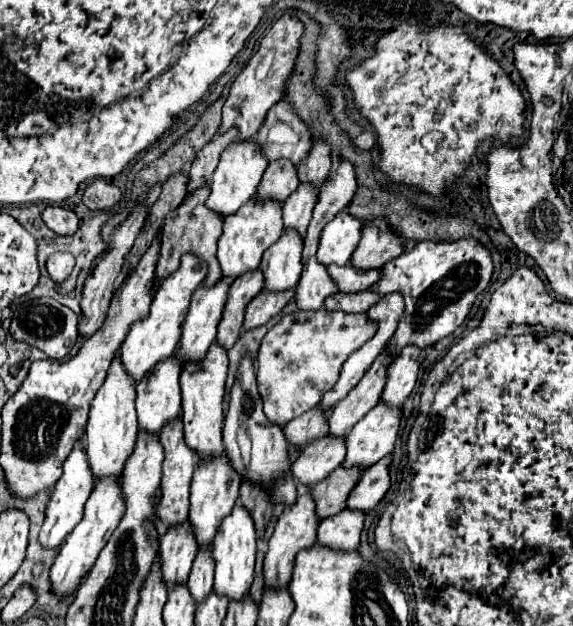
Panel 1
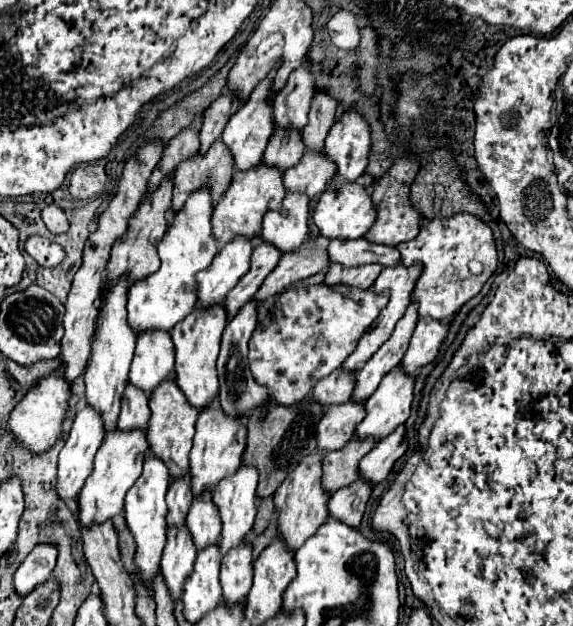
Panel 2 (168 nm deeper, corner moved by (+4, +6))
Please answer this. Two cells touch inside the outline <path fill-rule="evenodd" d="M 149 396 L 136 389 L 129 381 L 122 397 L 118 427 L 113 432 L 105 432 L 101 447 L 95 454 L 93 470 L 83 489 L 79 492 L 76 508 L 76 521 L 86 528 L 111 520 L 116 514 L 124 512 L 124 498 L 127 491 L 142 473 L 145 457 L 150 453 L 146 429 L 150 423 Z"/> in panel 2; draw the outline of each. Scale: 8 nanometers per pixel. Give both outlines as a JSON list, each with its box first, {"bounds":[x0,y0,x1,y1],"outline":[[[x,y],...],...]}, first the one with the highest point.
[{"bounds":[118,381,151,430],"outline":[[[129,381],[122,397],[122,406],[119,412],[118,429],[132,430],[148,428],[151,411],[149,411],[149,396],[136,389]]]},{"bounds":[76,430,150,528],"outline":[[[120,430],[105,432],[101,447],[95,454],[93,470],[83,489],[79,492],[76,508],[76,521],[86,528],[94,524],[111,520],[116,514],[124,512],[124,498],[127,491],[138,480],[142,473],[145,457],[150,453],[146,430]]]}]

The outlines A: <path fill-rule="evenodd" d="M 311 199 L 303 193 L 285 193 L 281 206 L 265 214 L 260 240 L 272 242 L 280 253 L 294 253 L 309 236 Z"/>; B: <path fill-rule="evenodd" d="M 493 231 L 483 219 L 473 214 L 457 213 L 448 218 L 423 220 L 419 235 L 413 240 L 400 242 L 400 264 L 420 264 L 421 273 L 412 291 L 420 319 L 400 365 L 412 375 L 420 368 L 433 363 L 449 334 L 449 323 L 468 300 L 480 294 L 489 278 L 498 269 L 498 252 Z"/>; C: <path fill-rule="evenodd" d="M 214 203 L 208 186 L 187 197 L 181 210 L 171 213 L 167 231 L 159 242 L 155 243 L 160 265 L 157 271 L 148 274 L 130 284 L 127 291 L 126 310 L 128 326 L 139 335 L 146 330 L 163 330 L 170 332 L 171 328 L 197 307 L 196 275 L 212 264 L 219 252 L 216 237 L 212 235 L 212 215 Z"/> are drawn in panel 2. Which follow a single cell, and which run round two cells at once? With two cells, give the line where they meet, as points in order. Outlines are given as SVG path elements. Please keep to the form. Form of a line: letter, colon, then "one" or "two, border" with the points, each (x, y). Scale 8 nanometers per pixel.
A: one
B: two, border (420, 317), (430, 316), (435, 320), (442, 320), (448, 323)
C: one

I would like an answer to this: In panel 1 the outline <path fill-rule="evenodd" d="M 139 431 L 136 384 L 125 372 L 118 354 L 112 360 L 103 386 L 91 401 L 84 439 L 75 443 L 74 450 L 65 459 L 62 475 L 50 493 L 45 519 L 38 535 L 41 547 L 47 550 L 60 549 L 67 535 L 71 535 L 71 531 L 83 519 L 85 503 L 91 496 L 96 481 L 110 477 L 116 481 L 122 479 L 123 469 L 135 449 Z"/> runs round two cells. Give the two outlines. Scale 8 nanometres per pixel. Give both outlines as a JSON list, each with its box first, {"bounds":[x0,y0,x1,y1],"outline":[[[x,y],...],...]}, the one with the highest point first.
[{"bounds":[84,354,139,481],"outline":[[[118,354],[112,360],[103,386],[91,401],[86,432],[84,432],[84,451],[86,451],[88,467],[94,480],[99,481],[110,477],[116,481],[122,479],[123,469],[135,449],[139,431],[136,416],[136,384],[125,372]]]},{"bounds":[38,441,96,550],"outline":[[[78,441],[75,443],[74,450],[69,454],[69,457],[65,459],[62,475],[50,493],[45,519],[38,535],[41,547],[47,550],[60,549],[63,541],[67,539],[67,535],[71,535],[71,531],[83,519],[85,503],[87,503],[89,496],[91,496],[95,484],[96,480],[94,480],[88,467],[88,458],[86,451],[84,451],[84,441]]]}]

